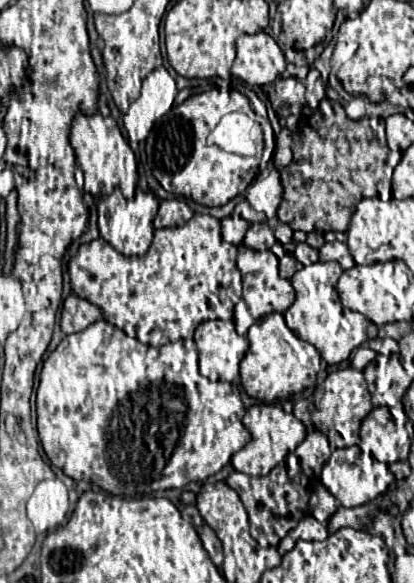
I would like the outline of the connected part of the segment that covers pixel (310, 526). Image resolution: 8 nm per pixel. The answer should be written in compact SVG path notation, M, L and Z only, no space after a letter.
M307 515L305 519L301 519L301 521L297 523L295 529L291 529L291 531L285 535L285 539L281 539L281 543L279 543L279 553L283 555L283 553L291 551L299 539L305 539L305 541L323 541L327 535L329 535L329 533L327 533L327 527L325 527L323 523L319 523L315 517Z

